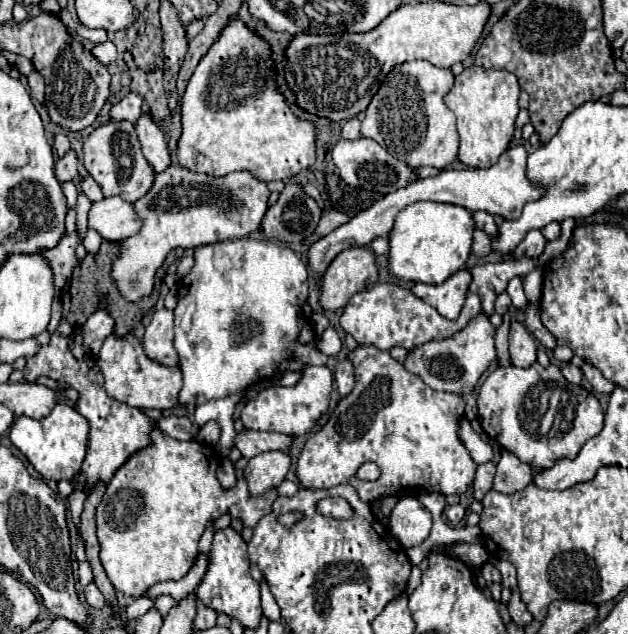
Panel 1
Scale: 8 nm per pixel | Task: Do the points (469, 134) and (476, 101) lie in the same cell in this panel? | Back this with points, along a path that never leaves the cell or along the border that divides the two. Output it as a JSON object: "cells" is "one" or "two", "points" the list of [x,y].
{"cells":"one","points":[[472,118]]}

